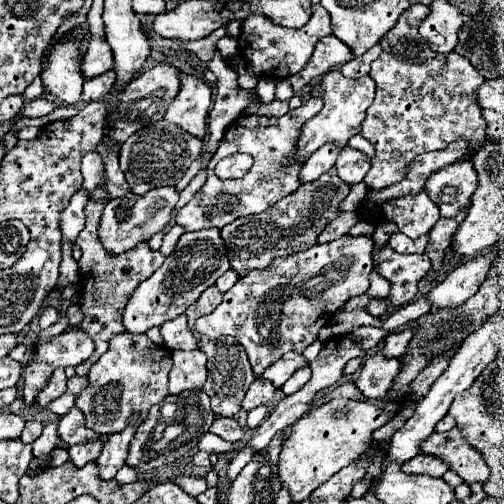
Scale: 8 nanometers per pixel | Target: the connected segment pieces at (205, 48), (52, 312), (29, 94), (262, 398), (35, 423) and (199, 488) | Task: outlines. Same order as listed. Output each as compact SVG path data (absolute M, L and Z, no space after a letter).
M219 28L215 30L209 38L201 38L201 40L195 40L195 42L179 42L183 48L195 52L199 56L199 60L203 62L209 62L213 58L213 52L215 52L215 44L217 40L225 34L225 28Z
M45 308L43 314L39 316L39 326L41 328L49 328L51 324L55 324L59 320L59 312L57 308Z
M37 76L29 86L27 86L27 90L23 92L23 98L27 100L27 102L31 102L33 98L39 98L43 94L43 80L41 80L41 76Z
M257 378L257 380L249 386L249 390L247 390L247 394L245 394L243 402L241 402L241 408L249 412L249 410L253 410L253 408L257 408L257 406L267 404L267 402L273 398L275 390L277 390L277 388L275 388L269 380Z
M29 420L23 428L23 434L21 434L21 442L23 444L33 444L39 436L41 436L41 430L43 430L43 424L39 420Z
M179 474L179 476L173 476L171 482L175 482L179 488L183 488L189 496L199 496L203 490L207 490L207 484L205 484L205 478L201 476L187 476L187 474Z

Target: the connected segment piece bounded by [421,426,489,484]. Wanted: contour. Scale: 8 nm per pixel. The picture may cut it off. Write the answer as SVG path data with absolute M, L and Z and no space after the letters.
M457 426L443 434L431 434L429 440L421 444L421 450L447 462L451 470L455 470L467 484L483 484L489 480L489 466L485 464L481 452L471 448L467 440L463 440L463 432L459 432Z

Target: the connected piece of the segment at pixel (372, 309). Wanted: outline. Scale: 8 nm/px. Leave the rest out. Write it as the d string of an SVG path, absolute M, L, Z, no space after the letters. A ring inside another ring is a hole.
M371 298L365 306L365 310L371 314L371 316L383 316L387 312L387 300L385 298Z

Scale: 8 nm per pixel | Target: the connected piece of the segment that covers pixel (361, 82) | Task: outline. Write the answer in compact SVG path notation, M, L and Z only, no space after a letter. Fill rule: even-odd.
M339 70L327 72L323 76L323 80L319 82L319 90L321 90L321 98L323 98L325 106L317 116L313 116L309 122L303 124L301 136L295 146L297 148L295 162L305 162L323 144L339 144L341 148L345 148L349 138L361 132L361 124L365 120L367 108L371 106L371 102L375 98L375 82L371 76L353 80L353 78L345 78Z

